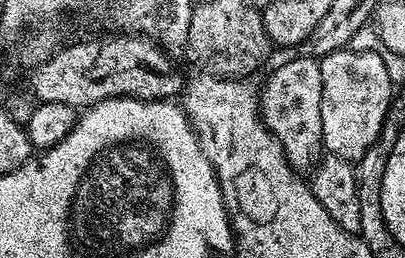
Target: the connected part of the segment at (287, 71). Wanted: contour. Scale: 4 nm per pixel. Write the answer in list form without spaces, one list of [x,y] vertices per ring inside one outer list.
[[[291,56],[291,61],[286,61],[260,89],[260,112],[262,122],[266,125],[266,130],[276,138],[288,163],[299,174],[306,175],[313,170],[314,166],[322,160],[324,156],[324,146],[322,144],[322,124],[320,123],[320,99],[322,98],[322,84],[320,83],[320,67],[318,61],[312,57]]]

